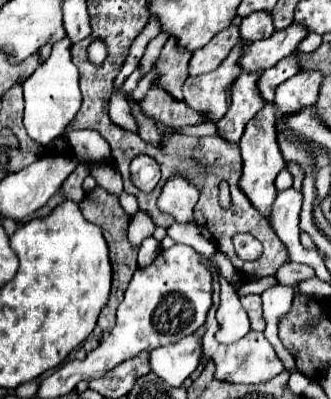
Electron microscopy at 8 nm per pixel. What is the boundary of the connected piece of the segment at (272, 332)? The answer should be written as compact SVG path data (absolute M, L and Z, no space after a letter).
M270 287L266 289L262 295L262 303L264 303L264 319L266 319L266 329L264 335L266 339L272 343L276 355L280 357L280 361L284 363L286 371L294 373L296 365L292 361L292 355L284 349L280 337L278 337L278 319L284 317L284 313L290 309L292 305L292 287Z

